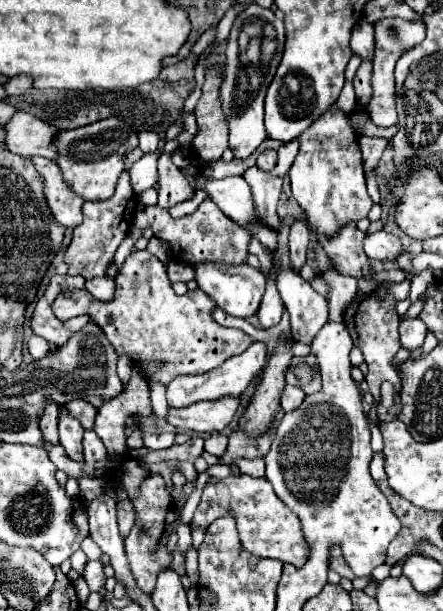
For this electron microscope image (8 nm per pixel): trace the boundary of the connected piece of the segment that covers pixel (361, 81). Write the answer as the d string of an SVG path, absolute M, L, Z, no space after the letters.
M362 61L362 65L356 71L354 77L354 89L356 89L356 97L364 99L364 103L372 97L372 85L370 85L370 77L372 77L372 61Z

